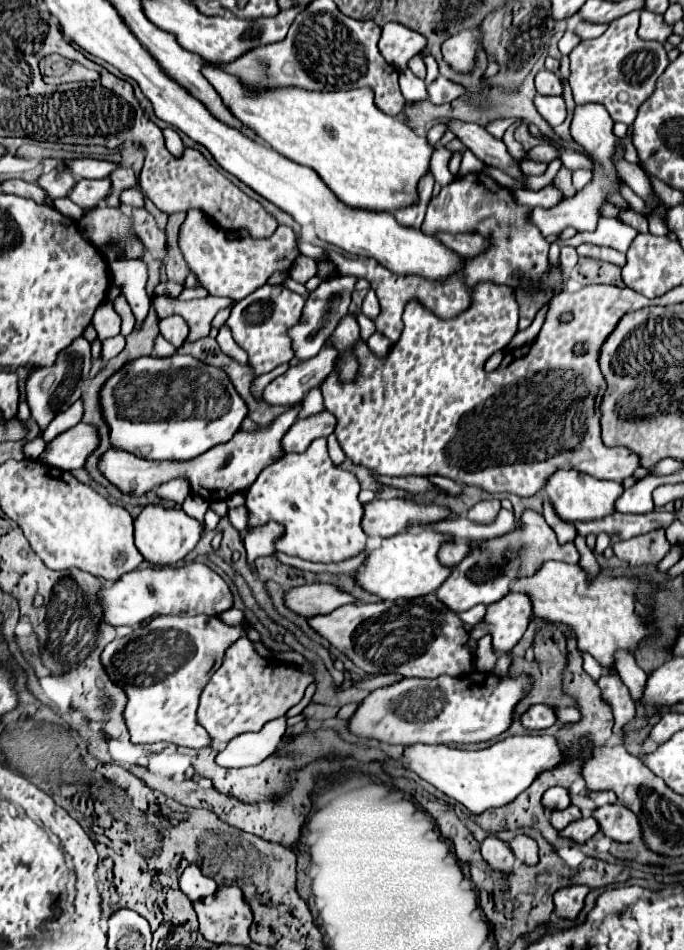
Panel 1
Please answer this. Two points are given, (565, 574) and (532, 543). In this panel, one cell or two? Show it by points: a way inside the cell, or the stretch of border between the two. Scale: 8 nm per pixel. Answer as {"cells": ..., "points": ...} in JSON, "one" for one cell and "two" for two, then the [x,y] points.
{"cells":"two","points":[[510,594],[509,589],[515,579],[520,578],[520,576],[534,575],[535,571],[544,562],[555,560],[568,564],[577,564]]}

